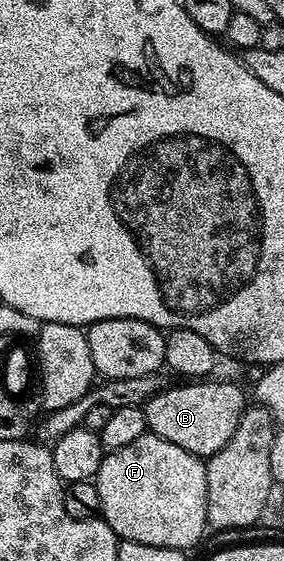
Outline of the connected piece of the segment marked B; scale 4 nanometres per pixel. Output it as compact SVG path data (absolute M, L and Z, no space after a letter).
M203 378L197 382L178 382L178 385L163 388L160 394L156 394L144 406L146 409L146 427L153 435L180 446L180 450L188 450L193 456L209 458L216 454L224 446L228 446L228 438L240 426L240 418L246 413L248 401L246 396L234 384L226 380L214 380L215 378Z

